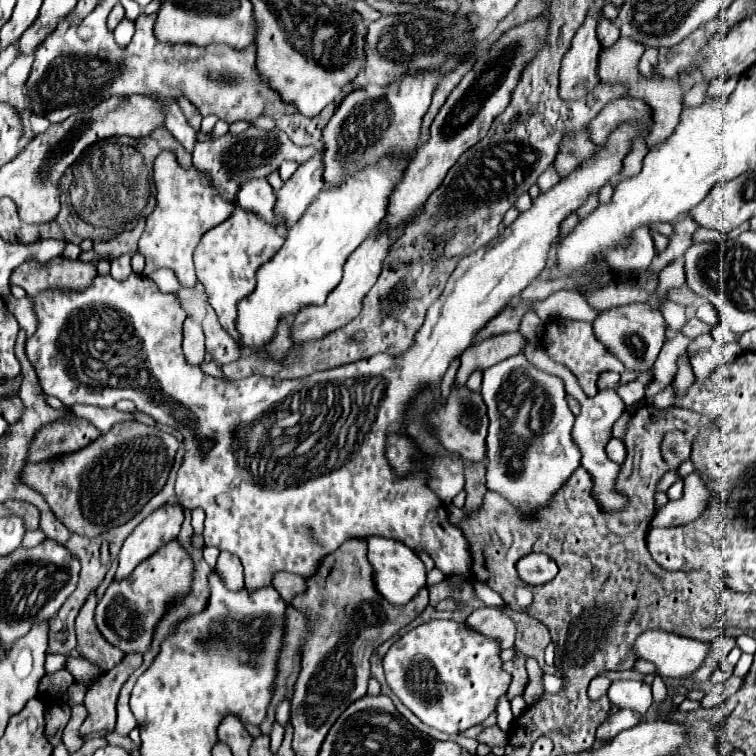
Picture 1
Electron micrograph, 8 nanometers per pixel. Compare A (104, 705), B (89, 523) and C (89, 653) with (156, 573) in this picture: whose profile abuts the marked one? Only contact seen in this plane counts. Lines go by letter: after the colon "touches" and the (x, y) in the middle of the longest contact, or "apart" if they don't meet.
A: touches (134, 653)
B: apart
C: touches (102, 634)

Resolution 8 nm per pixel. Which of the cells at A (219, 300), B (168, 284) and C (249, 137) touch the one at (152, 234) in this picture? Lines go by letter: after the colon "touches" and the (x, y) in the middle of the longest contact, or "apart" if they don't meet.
A: touches (200, 240)
B: touches (172, 273)
C: touches (212, 184)

